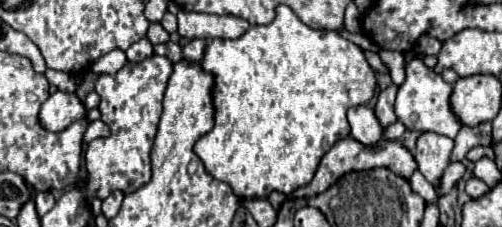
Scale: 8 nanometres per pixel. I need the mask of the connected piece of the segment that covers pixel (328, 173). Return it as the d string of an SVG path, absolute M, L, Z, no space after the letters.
M349 135L349 137L341 139L341 141L337 141L337 143L325 153L325 157L323 157L321 163L319 163L319 169L317 169L313 181L311 181L309 185L297 189L291 197L303 197L303 199L307 199L307 197L319 195L319 193L323 193L329 185L333 185L341 175L345 175L345 173L349 173L349 171L363 171L363 169L373 169L373 167L387 167L387 169L391 169L395 175L401 175L403 179L409 179L409 177L415 173L417 163L415 163L411 151L409 151L401 141L389 141L389 139L383 137L383 139L379 139L373 147L365 147L363 143L357 143L357 139L353 139L353 137Z

